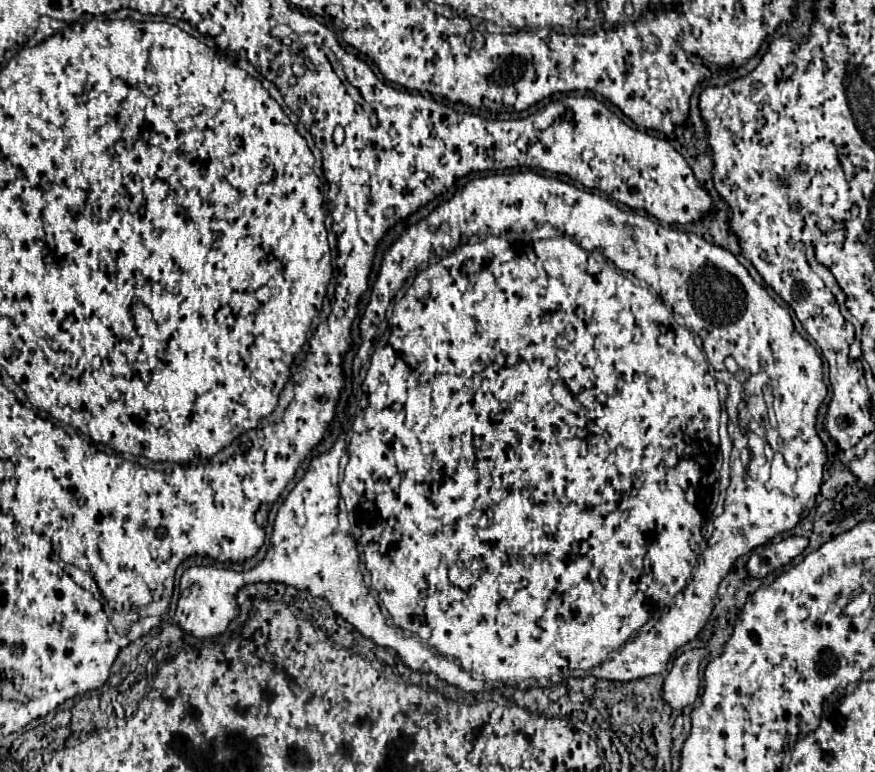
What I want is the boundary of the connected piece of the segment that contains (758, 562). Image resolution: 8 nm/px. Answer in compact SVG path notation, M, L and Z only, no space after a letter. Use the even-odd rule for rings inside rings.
M801 535L787 537L779 543L767 543L763 547L757 547L747 563L747 571L751 577L763 577L773 569L785 567L791 559L803 553L809 541L803 541Z

